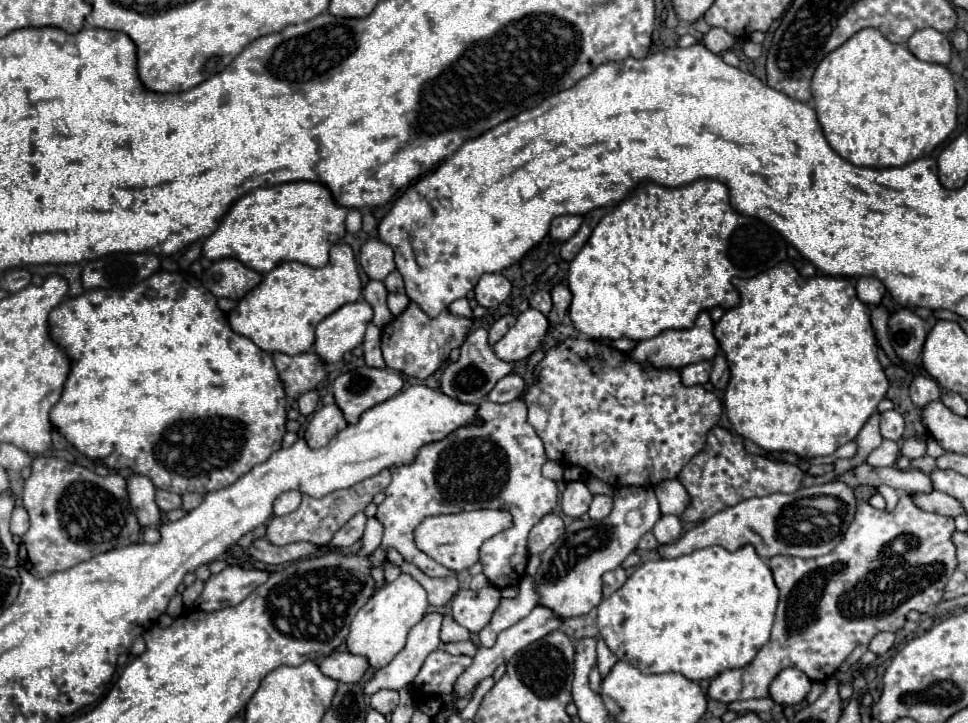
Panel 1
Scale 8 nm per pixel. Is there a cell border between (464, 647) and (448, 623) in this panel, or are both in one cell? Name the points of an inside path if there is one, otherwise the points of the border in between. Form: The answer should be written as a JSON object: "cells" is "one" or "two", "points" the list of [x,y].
{"cells":"two","points":[[442,643],[470,640]]}

